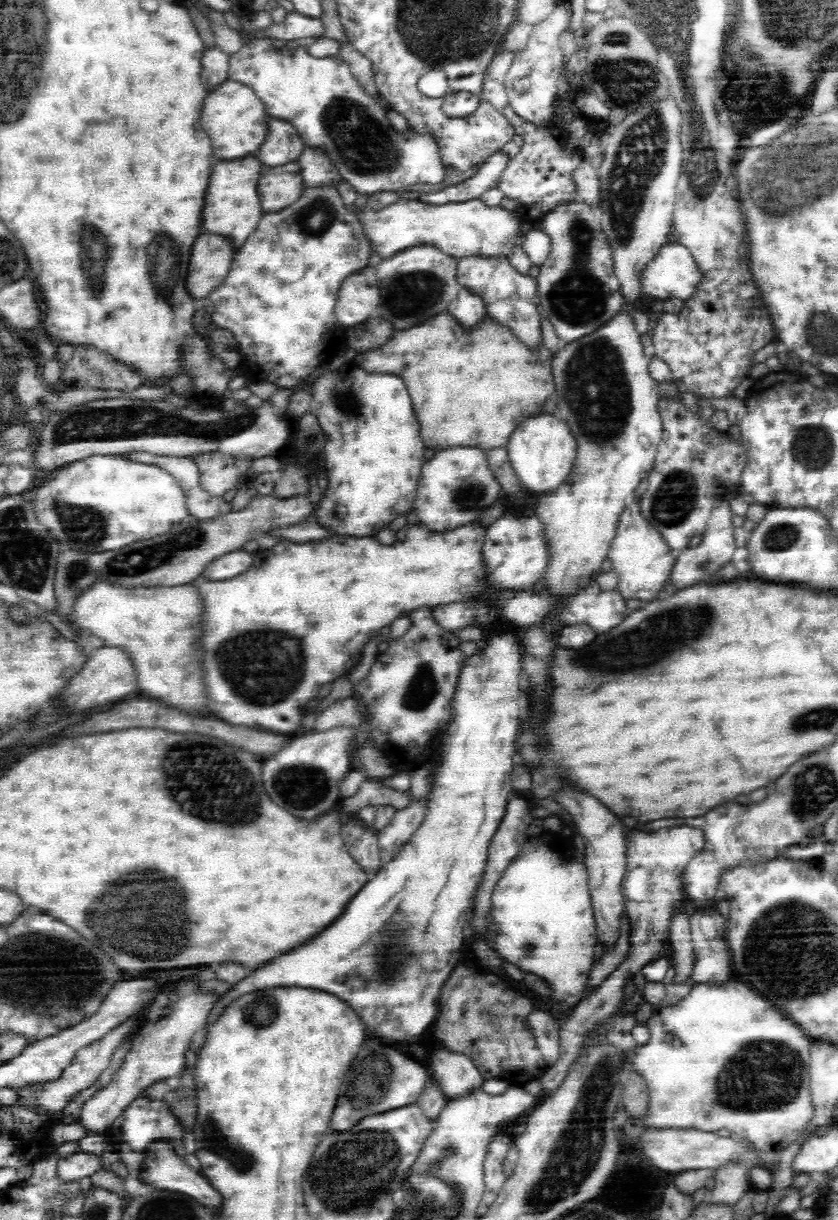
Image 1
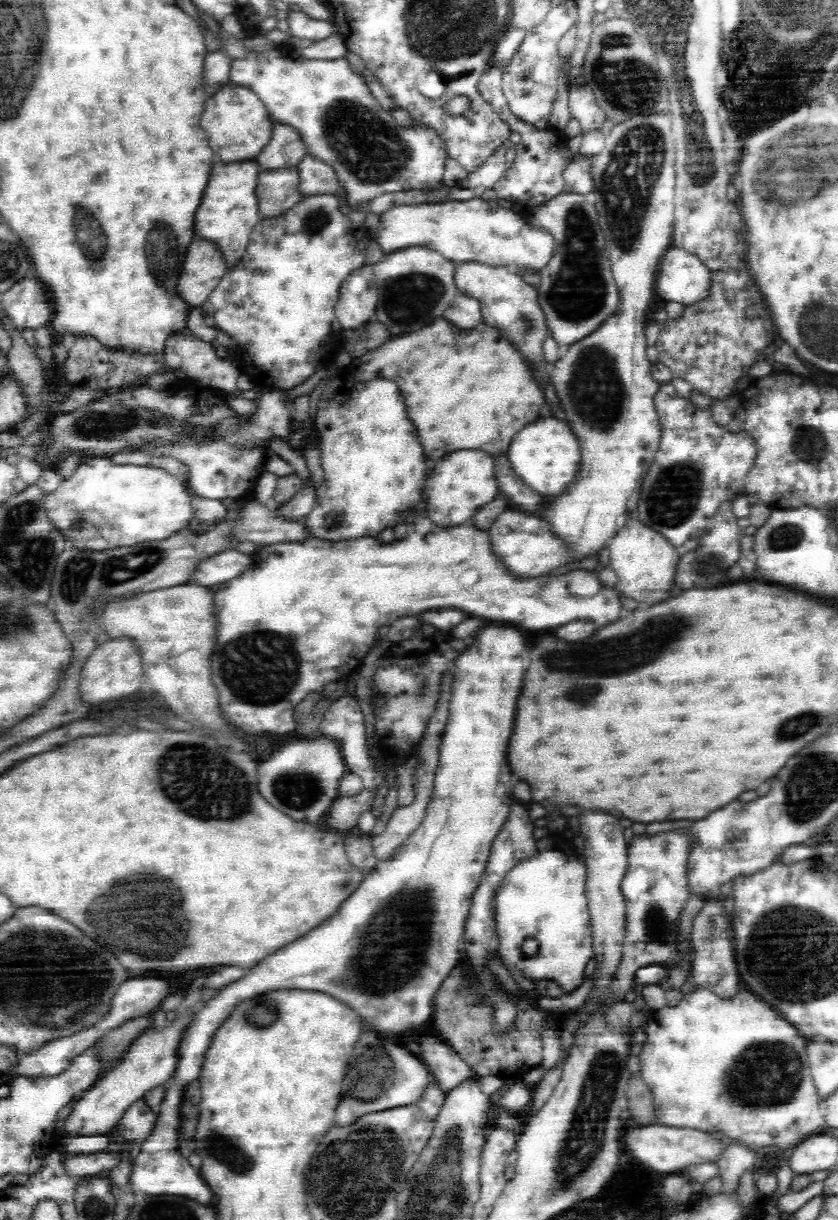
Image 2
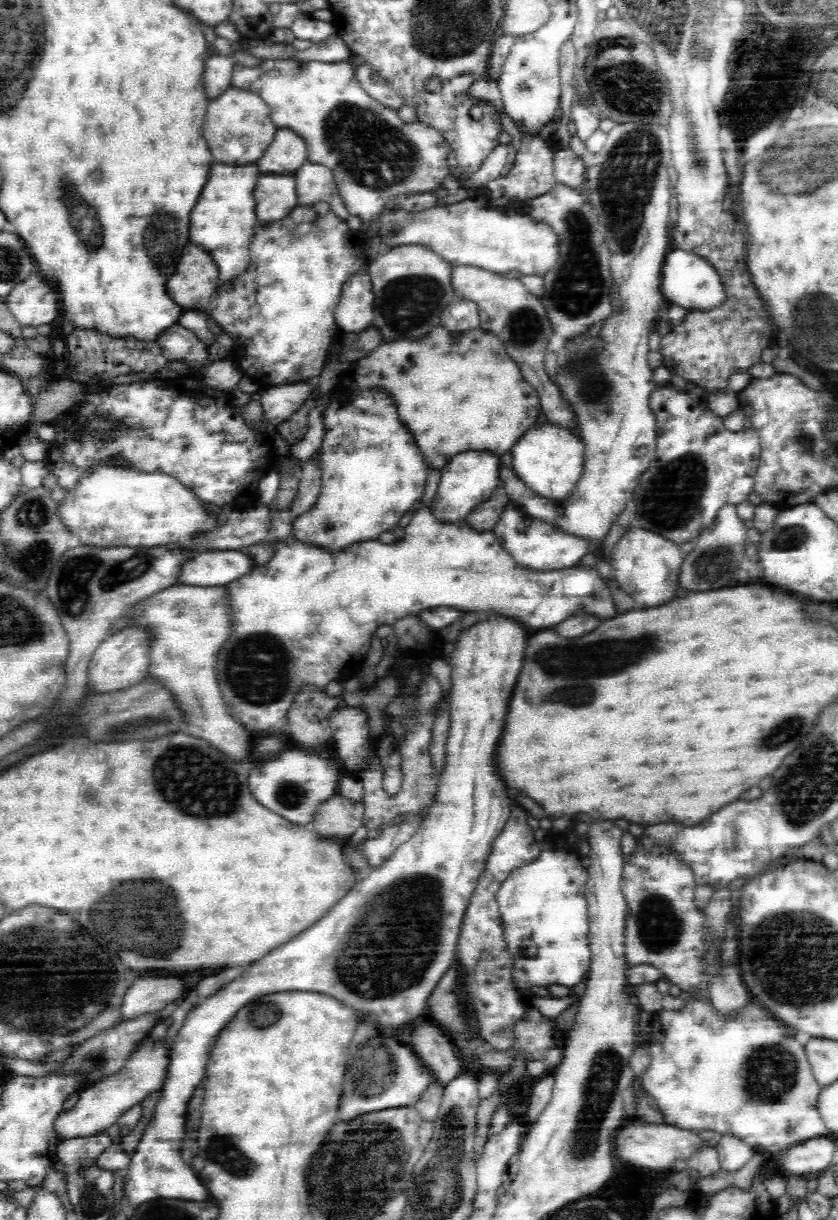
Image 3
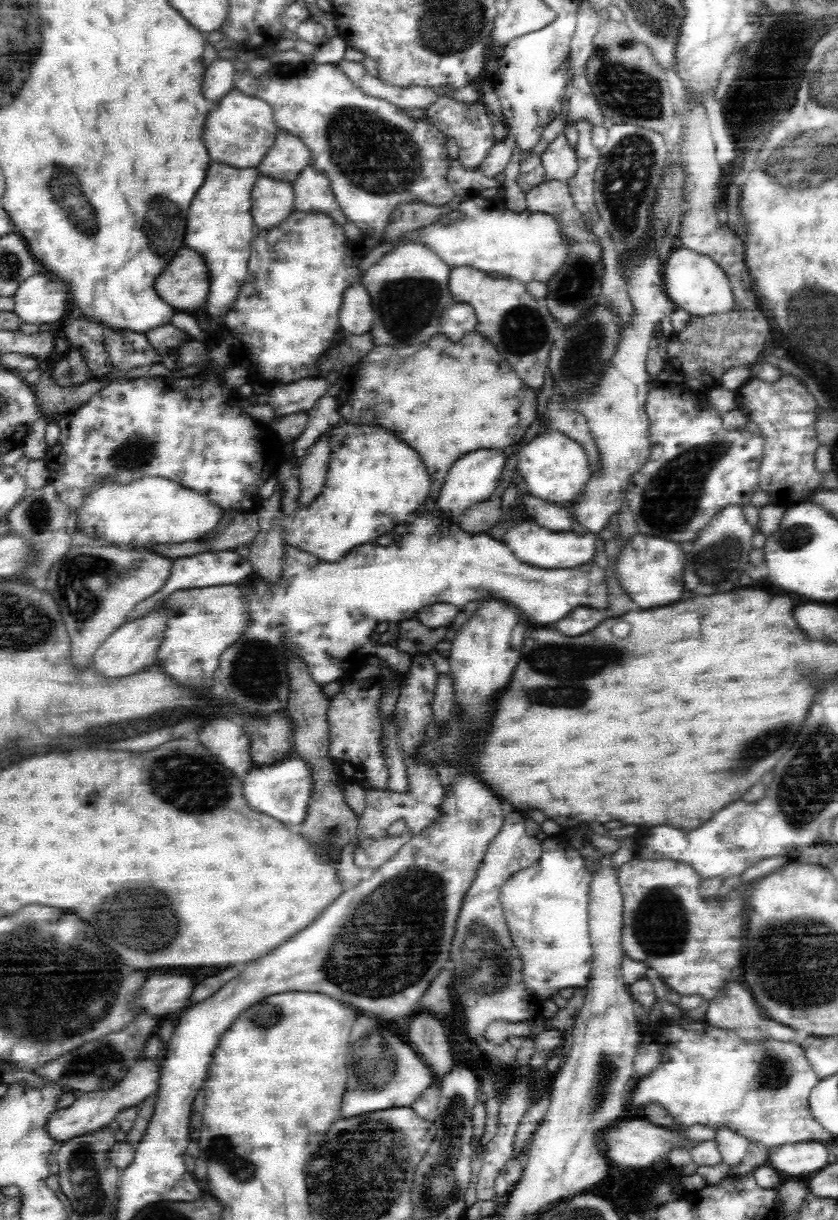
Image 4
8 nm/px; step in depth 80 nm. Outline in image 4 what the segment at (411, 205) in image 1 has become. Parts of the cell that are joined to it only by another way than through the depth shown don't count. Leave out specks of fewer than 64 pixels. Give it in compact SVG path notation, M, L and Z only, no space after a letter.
M472 196L468 198L468 202L464 201L461 206L460 210L454 211L453 213L450 213L448 216L446 216L444 219L440 221L436 221L435 223L432 223L431 225L428 225L427 227L420 228L414 232L409 232L406 234L408 236L408 240L412 240L412 242L420 242L422 244L425 244L434 254L437 254L444 263L449 265L449 268L456 268L460 266L466 266L474 268L475 270L487 273L487 272L495 272L498 273L501 277L506 277L514 280L518 280L519 282L522 282L525 286L527 284L530 284L530 282L538 282L539 284L544 284L547 286L548 282L556 276L556 273L558 273L558 270L562 270L563 262L567 259L567 256L569 255L569 242L567 241L567 238L564 238L561 235L561 230L559 227L559 224L556 222L555 218L552 218L550 214L547 212L532 212L531 210L524 210L521 212L514 212L507 210L480 210L480 202L472 202Z

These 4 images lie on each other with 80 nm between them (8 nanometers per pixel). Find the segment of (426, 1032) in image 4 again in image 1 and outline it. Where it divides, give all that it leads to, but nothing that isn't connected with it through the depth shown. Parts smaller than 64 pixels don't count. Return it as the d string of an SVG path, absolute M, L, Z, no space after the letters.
M434 1048L430 1052L428 1067L432 1068L432 1080L448 1099L466 1095L466 1092L479 1088L483 1082L480 1071L470 1061L470 1057L447 1048Z

